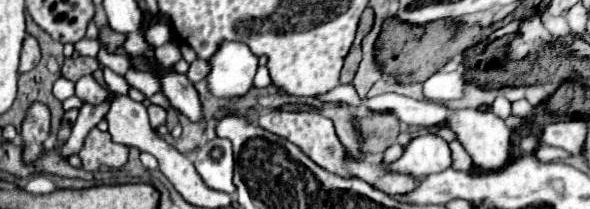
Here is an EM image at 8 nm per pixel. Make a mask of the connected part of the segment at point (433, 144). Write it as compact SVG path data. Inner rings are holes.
M418 135L414 137L400 159L388 163L388 171L394 173L408 173L416 177L424 177L430 173L444 171L452 165L452 151L442 137L436 135Z

